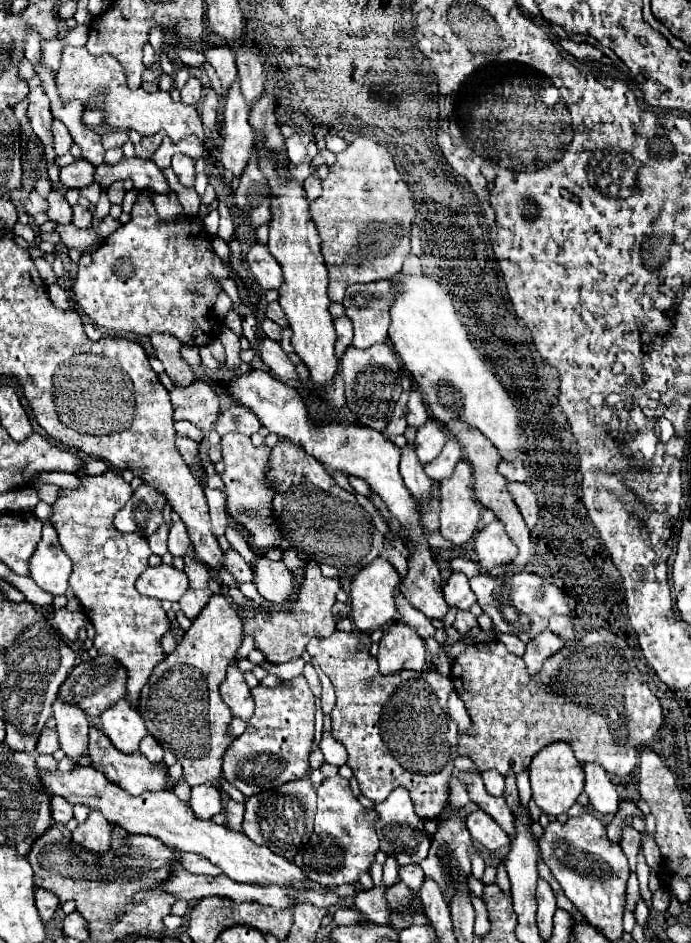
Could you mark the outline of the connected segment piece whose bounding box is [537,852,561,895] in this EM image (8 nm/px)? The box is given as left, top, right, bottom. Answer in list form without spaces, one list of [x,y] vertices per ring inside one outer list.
[[[539,852],[539,859],[538,859],[538,874],[539,874],[539,878],[544,879],[545,881],[547,881],[553,892],[555,893],[555,895],[561,890],[559,883],[556,881],[556,879],[553,877],[550,869],[547,867],[547,865],[545,865],[545,863],[543,863],[541,857],[540,857],[540,852]]]

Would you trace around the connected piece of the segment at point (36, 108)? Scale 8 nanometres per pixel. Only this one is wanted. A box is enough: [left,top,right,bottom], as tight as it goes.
[27,87,55,165]

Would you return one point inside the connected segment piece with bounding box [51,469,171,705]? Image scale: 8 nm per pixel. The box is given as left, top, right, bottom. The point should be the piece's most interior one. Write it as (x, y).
(106, 563)

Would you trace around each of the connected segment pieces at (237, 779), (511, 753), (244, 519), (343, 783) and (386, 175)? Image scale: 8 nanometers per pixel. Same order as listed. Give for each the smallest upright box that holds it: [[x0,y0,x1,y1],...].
[[223,677,315,797],[451,629,663,777],[221,433,285,553],[293,775,379,885],[311,137,417,303]]

